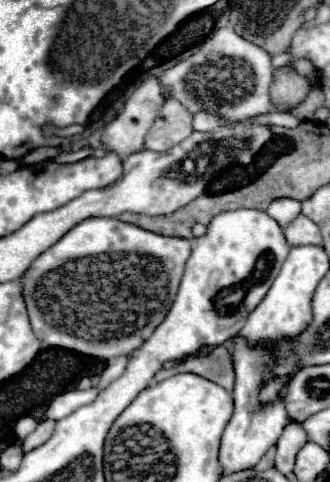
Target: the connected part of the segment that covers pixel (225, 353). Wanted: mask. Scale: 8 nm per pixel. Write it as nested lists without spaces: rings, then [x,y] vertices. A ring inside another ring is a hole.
[[[217,346],[213,348],[213,352],[209,356],[191,356],[179,364],[175,364],[171,370],[161,370],[155,380],[163,380],[167,376],[179,374],[179,372],[193,372],[199,374],[219,386],[223,386],[225,390],[233,390],[233,382],[235,382],[235,374],[233,374],[233,360],[227,348]]]

